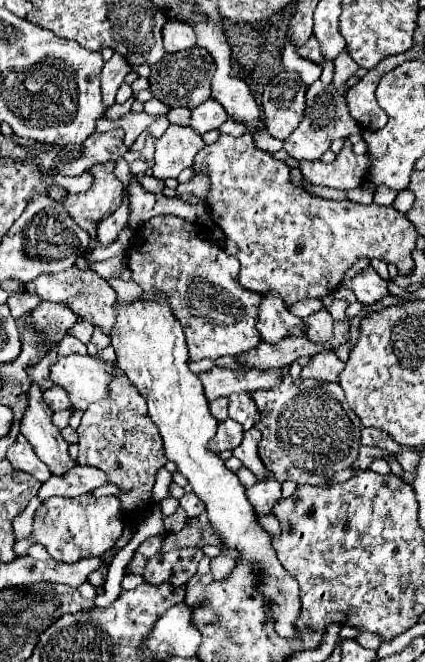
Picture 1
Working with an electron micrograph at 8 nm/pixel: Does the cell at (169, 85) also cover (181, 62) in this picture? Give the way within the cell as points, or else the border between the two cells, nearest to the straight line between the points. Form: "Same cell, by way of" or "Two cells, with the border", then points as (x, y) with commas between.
Same cell, by way of (176, 74)

